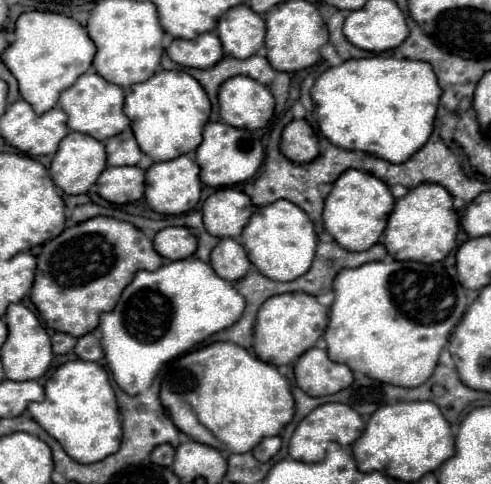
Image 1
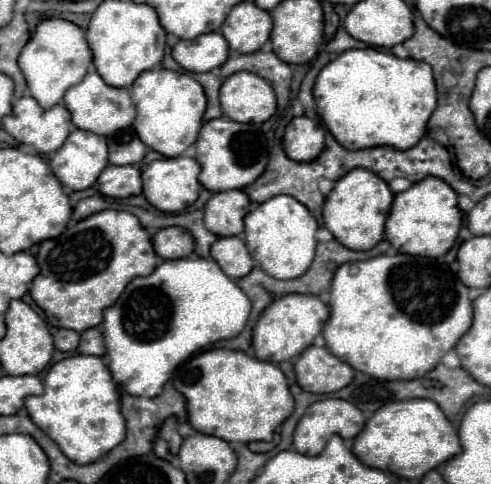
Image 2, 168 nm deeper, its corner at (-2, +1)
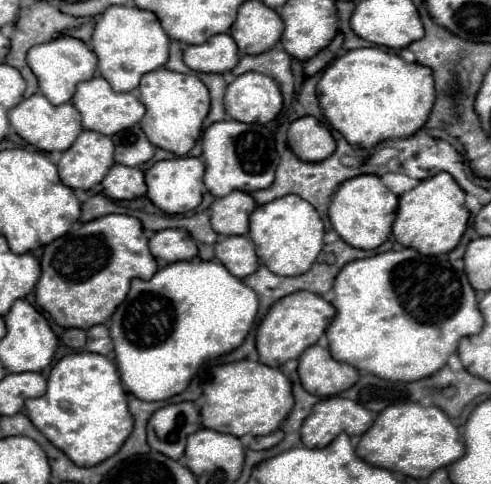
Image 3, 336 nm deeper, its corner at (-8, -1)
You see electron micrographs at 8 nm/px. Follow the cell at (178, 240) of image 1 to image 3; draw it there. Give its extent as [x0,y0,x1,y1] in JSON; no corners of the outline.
[150,229,198,263]

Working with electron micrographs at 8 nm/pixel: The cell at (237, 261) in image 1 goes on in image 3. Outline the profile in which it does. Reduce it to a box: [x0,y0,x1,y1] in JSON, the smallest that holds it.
[214,237,258,279]

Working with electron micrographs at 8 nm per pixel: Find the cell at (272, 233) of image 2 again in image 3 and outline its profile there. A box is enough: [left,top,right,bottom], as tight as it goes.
[250,195,324,275]

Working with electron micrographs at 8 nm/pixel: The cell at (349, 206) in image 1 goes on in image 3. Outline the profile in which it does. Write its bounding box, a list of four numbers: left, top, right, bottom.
[330,175,398,249]

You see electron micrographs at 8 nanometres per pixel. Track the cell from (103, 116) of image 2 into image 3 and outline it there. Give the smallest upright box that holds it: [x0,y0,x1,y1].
[72,77,146,135]

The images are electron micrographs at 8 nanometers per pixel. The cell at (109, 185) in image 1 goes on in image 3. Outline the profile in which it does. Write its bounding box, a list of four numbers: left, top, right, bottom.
[102,165,146,201]

